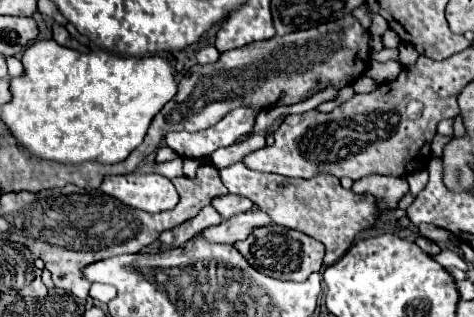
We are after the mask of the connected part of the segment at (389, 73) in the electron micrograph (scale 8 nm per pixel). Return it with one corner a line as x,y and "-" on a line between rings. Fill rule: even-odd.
373,61
367,65
367,71
365,71
365,75
369,75
371,79
375,79
375,81
379,81
379,83
385,83
385,81
391,81
391,79
395,79
397,75
399,75
399,71
401,71
401,65
397,63
397,61
387,61
387,63
379,63
377,67
373,67

